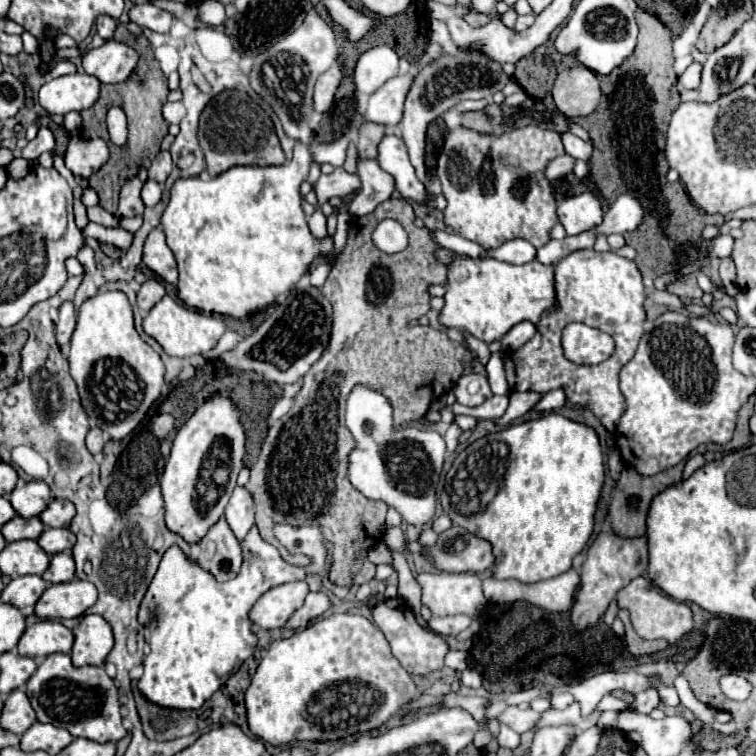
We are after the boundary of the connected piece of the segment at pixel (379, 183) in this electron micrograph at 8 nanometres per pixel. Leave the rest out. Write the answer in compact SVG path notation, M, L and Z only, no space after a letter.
M359 159L357 175L361 179L361 191L349 203L351 217L369 215L395 191L395 179L387 171L383 171L373 159Z

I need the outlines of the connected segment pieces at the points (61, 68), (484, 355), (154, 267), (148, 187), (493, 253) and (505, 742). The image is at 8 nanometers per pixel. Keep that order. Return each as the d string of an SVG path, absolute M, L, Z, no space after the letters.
M57 61L53 67L51 67L51 71L49 71L49 77L53 79L53 77L61 77L61 75L69 75L69 73L73 73L75 71L75 65L71 63L71 61Z
M461 329L461 333L463 333L463 337L465 337L465 343L467 343L467 347L475 353L475 357L477 357L477 361L485 367L487 365L487 361L489 361L489 357L491 357L491 351L487 349L487 345L483 343L483 341L479 341L479 339L475 339L473 335L469 335L469 331L463 331Z
M161 227L149 233L143 249L143 263L167 283L173 283L173 285L177 283L177 263L171 249L165 243L165 235Z
M145 181L143 185L143 191L141 191L141 201L147 205L147 207L153 207L157 201L161 199L161 185L157 181Z
M513 239L513 241L503 243L497 249L489 249L485 257L487 259L505 261L505 263L521 265L521 263L529 263L531 259L535 259L535 253L537 253L537 249L531 243L527 243L523 239Z
M501 725L499 735L497 735L497 741L499 741L501 747L509 747L509 749L515 749L515 747L521 743L519 733L515 733L515 731L513 731L511 727L507 727L507 725Z

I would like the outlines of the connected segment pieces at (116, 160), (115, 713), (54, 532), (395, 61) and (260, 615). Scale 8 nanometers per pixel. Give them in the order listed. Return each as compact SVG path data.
M121 25L117 27L115 31L115 39L123 39L123 35L127 35L131 41L131 47L139 53L139 63L135 67L135 71L131 73L131 77L119 85L101 85L101 95L97 99L97 103L85 111L81 111L83 115L83 137L85 139L91 139L91 137L103 137L107 143L109 143L109 133L107 133L107 125L105 125L105 113L109 107L113 105L119 105L125 115L127 115L127 121L129 121L129 137L127 137L127 143L123 147L117 147L113 143L109 143L111 147L111 159L109 163L99 171L95 173L91 179L89 179L89 185L97 191L99 197L99 205L106 209L108 212L115 214L118 206L119 193L122 185L137 173L137 169L141 165L149 167L151 165L151 159L149 157L155 157L159 153L159 143L163 139L163 135L167 135L167 123L161 115L161 107L163 103L167 101L167 95L169 95L169 89L167 89L167 77L163 75L155 55L153 55L153 49L147 41L145 35L137 35L137 37L131 37L127 29L121 29Z
M53 653L37 667L27 681L25 693L41 723L53 723L71 731L75 737L93 739L97 743L119 741L127 735L121 723L119 689L103 667L75 667L69 653Z
M45 527L43 535L37 539L37 543L41 545L43 551L47 551L47 555L55 555L55 553L61 553L61 551L69 551L73 549L75 545L75 535L71 529L67 527L61 527L61 529L51 529L51 527Z
M379 45L365 51L355 67L355 85L357 91L363 95L375 93L385 81L395 77L399 71L399 57L397 53L387 47Z
M305 581L277 585L263 593L251 609L251 621L263 629L283 627L295 609L299 609L309 593Z

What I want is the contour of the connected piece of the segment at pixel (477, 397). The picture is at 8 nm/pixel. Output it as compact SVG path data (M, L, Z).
M465 375L453 385L457 403L467 405L467 407L477 407L485 399L489 399L493 393L489 389L489 381L483 375Z

